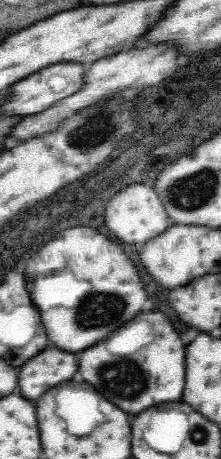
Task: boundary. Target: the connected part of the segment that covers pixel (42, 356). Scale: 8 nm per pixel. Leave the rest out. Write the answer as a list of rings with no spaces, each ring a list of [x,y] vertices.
[[[48,348],[34,356],[34,360],[28,360],[20,368],[20,392],[22,396],[38,398],[44,392],[48,392],[52,386],[72,380],[78,370],[78,354],[60,350],[60,348]]]

